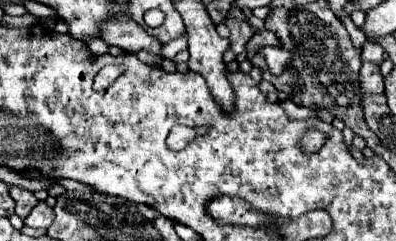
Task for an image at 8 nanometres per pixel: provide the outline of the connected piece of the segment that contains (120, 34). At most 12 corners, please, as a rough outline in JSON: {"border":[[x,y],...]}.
{"border":[[119,17],[101,27],[101,37],[127,51],[161,55],[163,43],[141,25]]}

